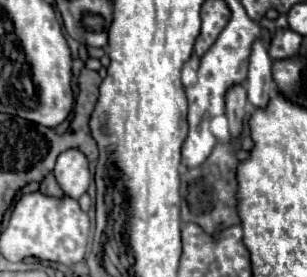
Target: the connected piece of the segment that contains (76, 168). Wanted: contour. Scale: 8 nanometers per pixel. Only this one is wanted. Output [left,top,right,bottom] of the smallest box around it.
[53,149,89,199]

